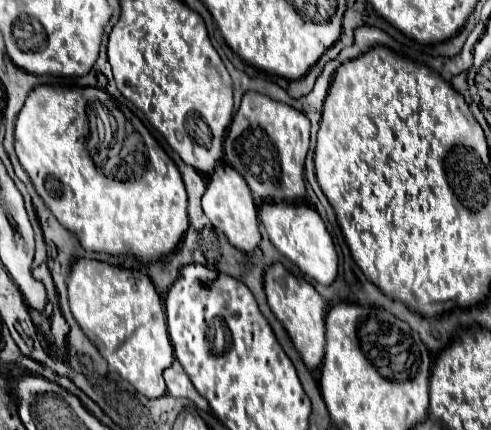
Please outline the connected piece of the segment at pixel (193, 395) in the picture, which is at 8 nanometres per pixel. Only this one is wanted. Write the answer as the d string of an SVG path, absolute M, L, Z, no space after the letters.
M174 360L174 364L164 372L164 380L168 386L168 394L172 394L174 398L188 398L192 400L200 410L210 410L208 402L196 392L196 388L192 386L190 378L186 376L186 372L182 370L180 362Z

